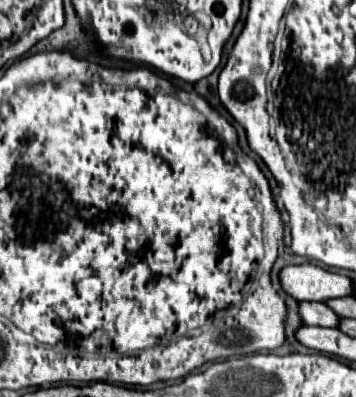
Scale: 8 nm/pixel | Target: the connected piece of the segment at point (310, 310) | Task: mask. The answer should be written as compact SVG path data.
M299 303L299 311L301 311L301 321L305 325L337 327L339 323L339 315L325 303Z

